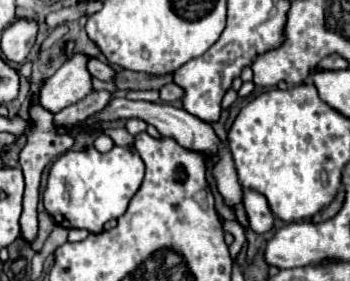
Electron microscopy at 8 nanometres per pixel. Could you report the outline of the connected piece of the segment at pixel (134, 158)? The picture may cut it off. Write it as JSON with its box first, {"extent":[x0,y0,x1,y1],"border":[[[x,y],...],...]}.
{"extent":[44,146,144,234],"border":[[[94,146],[86,150],[68,150],[60,154],[50,172],[44,188],[44,206],[58,226],[84,228],[90,234],[100,234],[104,224],[120,218],[130,198],[138,192],[144,178],[144,162],[134,146],[114,146],[110,152],[100,154]]]}

